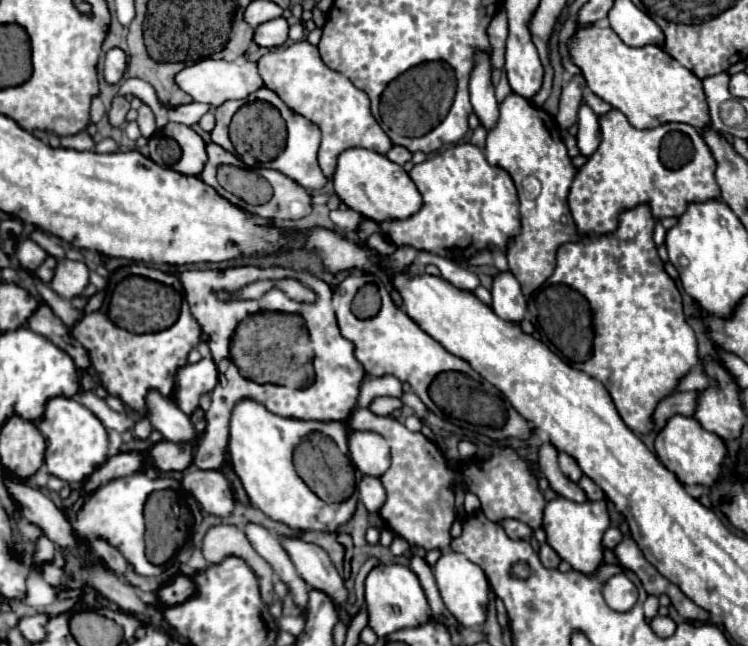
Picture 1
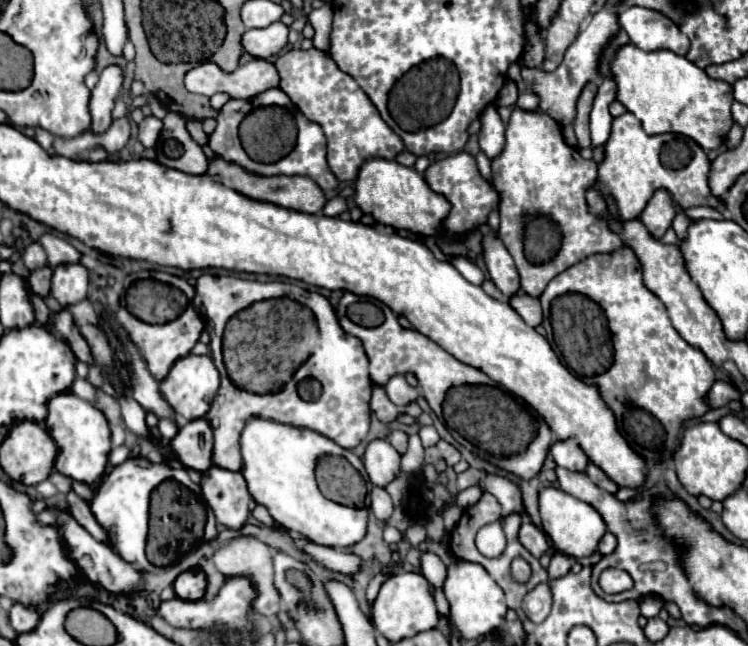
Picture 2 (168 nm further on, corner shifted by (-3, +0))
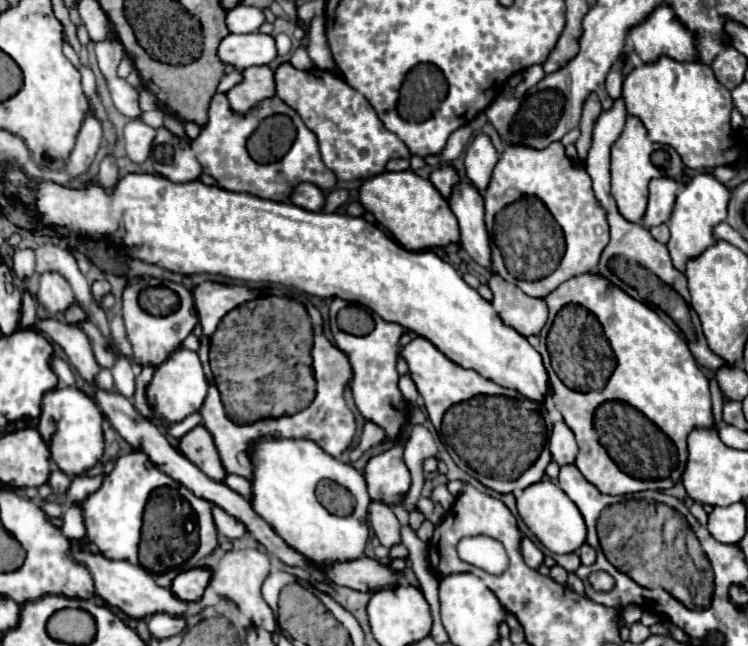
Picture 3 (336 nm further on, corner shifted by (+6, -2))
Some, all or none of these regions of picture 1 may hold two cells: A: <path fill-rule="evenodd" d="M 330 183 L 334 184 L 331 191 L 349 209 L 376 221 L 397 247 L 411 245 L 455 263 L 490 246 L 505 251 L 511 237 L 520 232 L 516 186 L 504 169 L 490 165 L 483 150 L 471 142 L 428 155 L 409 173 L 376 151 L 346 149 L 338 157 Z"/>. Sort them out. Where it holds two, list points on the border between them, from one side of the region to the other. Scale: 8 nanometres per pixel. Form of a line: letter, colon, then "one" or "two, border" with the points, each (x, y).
A: two, border (409, 173), (409, 177), (422, 197), (421, 207), (405, 218), (383, 220), (379, 224)

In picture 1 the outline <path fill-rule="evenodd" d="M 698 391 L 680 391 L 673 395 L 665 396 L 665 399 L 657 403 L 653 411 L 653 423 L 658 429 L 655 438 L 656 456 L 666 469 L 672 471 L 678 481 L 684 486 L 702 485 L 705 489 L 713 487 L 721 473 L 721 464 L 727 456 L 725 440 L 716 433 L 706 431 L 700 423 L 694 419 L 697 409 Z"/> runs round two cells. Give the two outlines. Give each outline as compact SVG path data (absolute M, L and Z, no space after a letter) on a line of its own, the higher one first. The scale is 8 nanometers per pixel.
M680 390L673 395L665 396L653 411L653 423L656 424L656 428L662 430L674 415L694 416L697 409L697 396L699 396L698 391Z
M674 415L662 430L658 430L654 445L658 460L676 475L682 485L702 485L707 490L716 483L721 473L721 464L727 456L725 440L718 437L716 433L706 431L694 416Z

